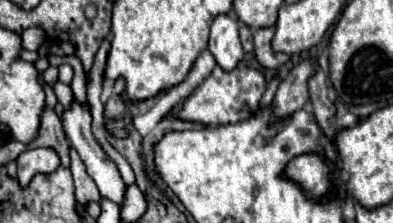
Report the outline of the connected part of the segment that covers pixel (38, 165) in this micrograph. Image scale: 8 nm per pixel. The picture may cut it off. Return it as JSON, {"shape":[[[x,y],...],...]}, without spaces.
{"shape":[[[35,148],[35,150],[25,150],[17,158],[17,178],[21,186],[27,186],[29,180],[43,172],[53,172],[59,168],[59,154],[53,148]]]}

